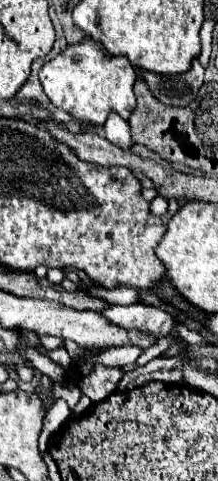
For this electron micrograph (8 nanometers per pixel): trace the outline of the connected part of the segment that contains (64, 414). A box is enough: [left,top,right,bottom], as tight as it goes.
[39,398,71,454]

